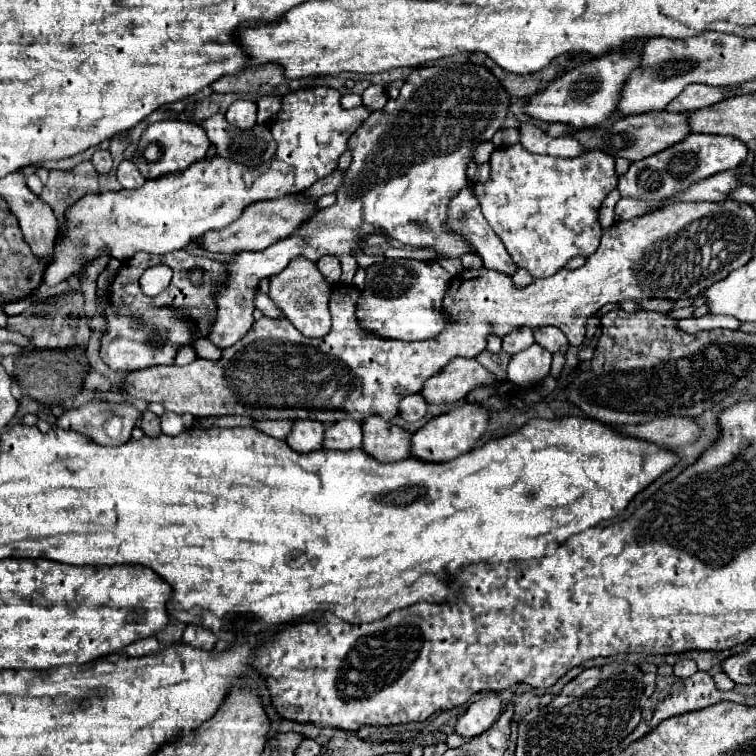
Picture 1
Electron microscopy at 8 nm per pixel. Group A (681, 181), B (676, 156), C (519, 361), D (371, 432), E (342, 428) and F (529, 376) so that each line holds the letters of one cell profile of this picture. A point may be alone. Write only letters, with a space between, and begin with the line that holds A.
A B
C F
D
E

